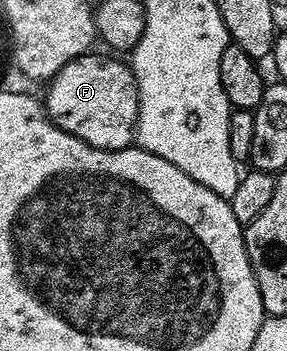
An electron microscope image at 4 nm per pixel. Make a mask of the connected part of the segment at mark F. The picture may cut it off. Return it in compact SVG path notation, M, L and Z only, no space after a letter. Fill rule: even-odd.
M97 53L83 55L62 69L51 80L46 110L48 118L73 140L81 139L100 153L125 151L133 146L140 100L132 72L127 66L103 59Z

